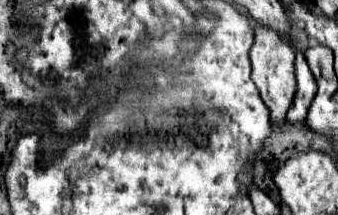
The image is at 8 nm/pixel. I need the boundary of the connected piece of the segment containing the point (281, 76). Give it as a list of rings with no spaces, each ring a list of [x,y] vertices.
[[[256,25],[256,41],[252,45],[250,51],[250,59],[252,59],[252,81],[260,91],[262,101],[266,103],[266,107],[270,109],[270,121],[274,125],[282,125],[286,121],[286,113],[294,101],[294,93],[296,93],[296,77],[294,77],[294,49],[280,41],[278,35],[274,31],[270,31],[268,27]]]

